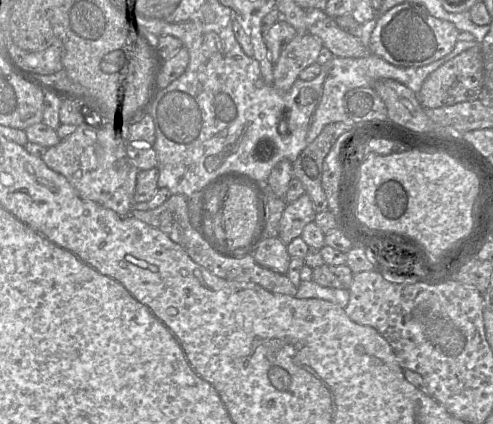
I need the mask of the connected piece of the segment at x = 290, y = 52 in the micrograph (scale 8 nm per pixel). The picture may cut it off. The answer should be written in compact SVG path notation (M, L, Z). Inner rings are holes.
M310 33L298 34L285 46L274 64L273 87L279 92L288 92L299 79L300 73L317 62L323 49L319 38Z

